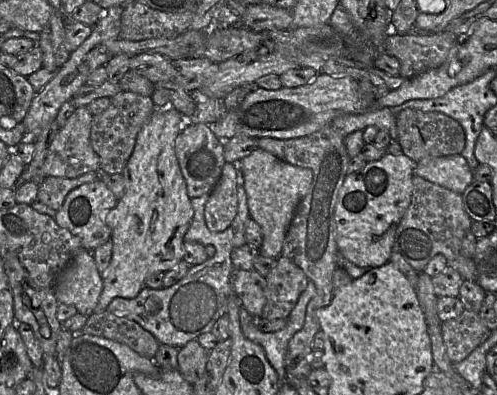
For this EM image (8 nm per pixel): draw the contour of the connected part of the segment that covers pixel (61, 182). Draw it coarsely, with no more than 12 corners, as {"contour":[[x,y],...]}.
{"contour":[[97,171],[76,178],[48,176],[37,198],[59,210],[68,193],[99,178]]}

